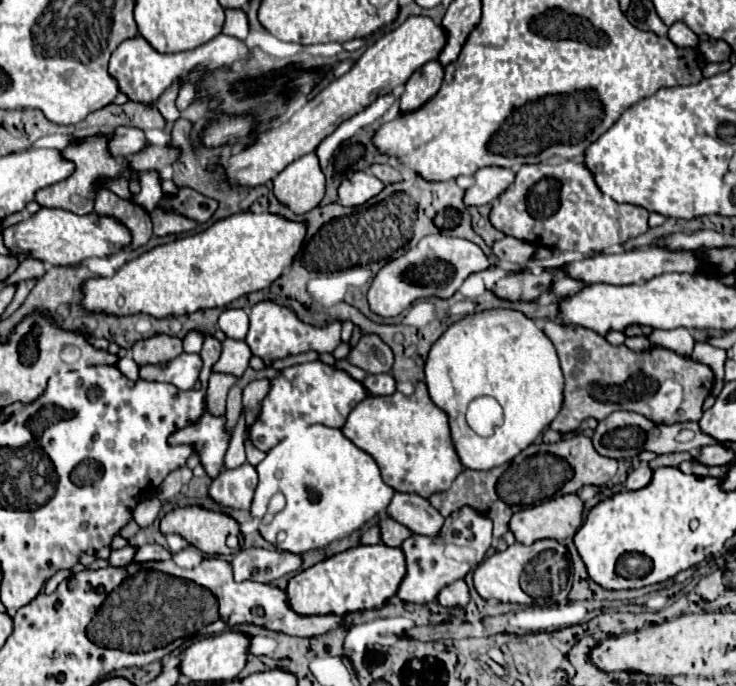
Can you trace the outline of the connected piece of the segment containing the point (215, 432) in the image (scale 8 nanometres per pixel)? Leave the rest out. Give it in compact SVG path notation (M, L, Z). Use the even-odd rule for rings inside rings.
M204 408L204 414L194 424L170 434L170 444L190 444L210 478L216 478L226 470L224 454L230 444L230 430L224 416L212 416Z

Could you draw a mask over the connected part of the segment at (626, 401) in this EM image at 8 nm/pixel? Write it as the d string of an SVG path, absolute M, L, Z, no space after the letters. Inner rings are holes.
M546 320L544 334L552 340L560 358L560 366L564 370L564 406L560 414L554 418L554 422L550 424L552 430L566 434L576 430L582 424L582 420L586 420L588 416L596 420L604 420L614 410L632 410L650 418L652 414L650 398L658 392L658 386L664 380L674 380L684 390L682 412L676 410L674 418L678 422L700 420L702 402L710 394L714 382L714 374L708 366L678 356L676 352L664 348L632 352L624 344L612 346L606 338L594 334L592 330L562 326L560 322L554 320Z

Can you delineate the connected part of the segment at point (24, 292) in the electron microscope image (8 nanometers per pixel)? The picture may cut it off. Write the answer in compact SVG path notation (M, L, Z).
M30 278L30 280L22 280L20 284L18 284L18 292L16 292L16 296L14 296L14 300L10 302L10 306L4 310L4 314L2 314L2 318L4 316L10 316L22 302L24 302L24 298L28 296L28 292L34 288L34 284L38 282L38 278Z

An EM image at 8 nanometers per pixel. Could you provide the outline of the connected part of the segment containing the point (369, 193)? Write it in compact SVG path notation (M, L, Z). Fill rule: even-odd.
M354 172L350 178L344 178L340 188L338 188L338 196L340 196L340 204L342 206L360 206L364 202L368 202L370 198L378 196L378 192L382 192L384 184L368 174L368 172Z

